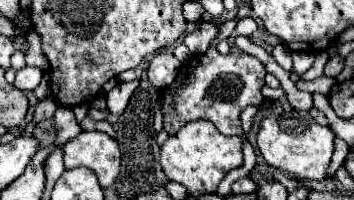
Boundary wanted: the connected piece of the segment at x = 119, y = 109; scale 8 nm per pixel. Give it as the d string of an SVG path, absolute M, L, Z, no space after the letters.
M132 80L132 82L118 82L108 94L106 94L106 102L108 102L108 110L116 116L120 116L130 100L130 96L134 94L134 90L140 86L140 80Z

